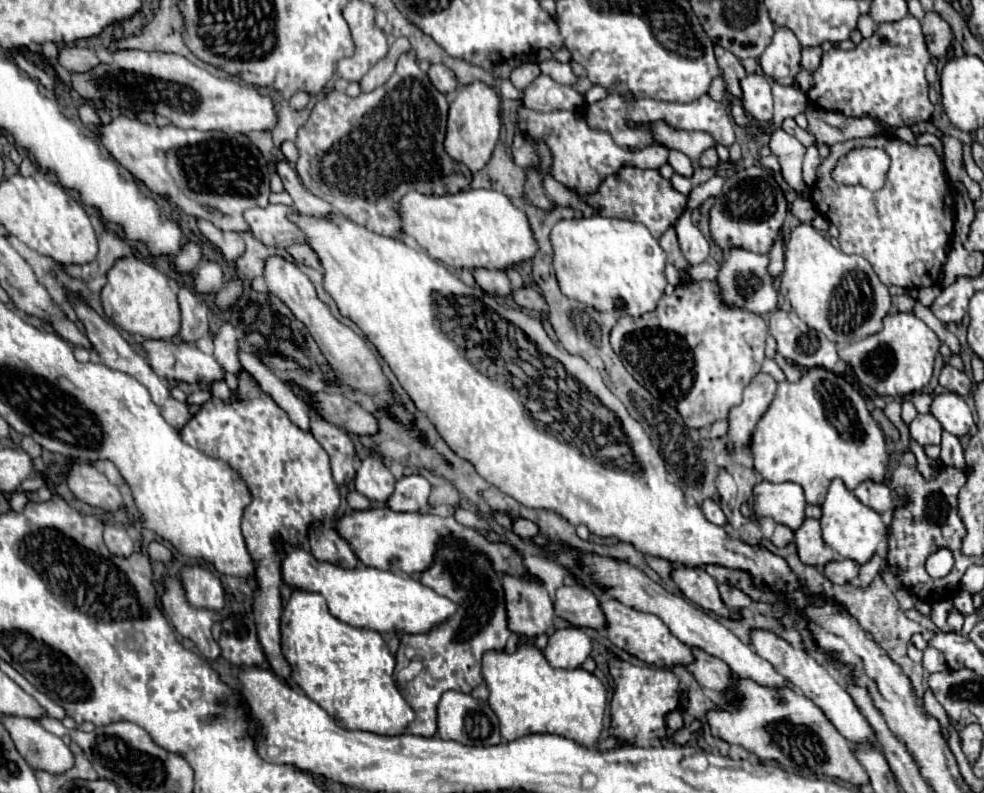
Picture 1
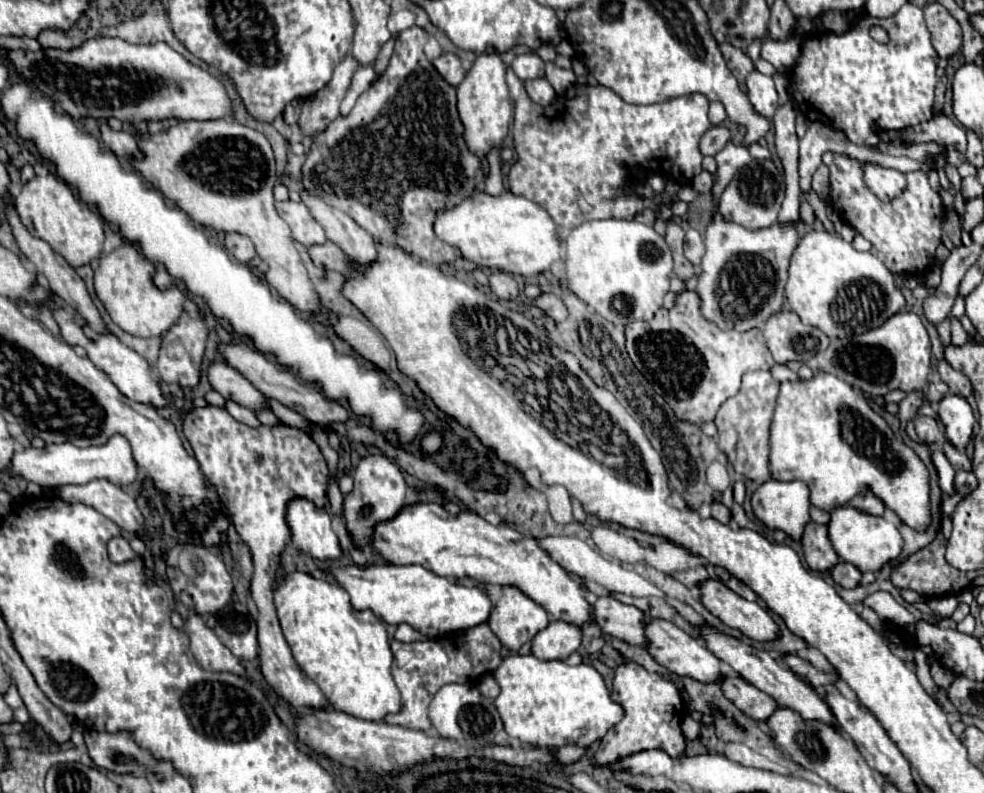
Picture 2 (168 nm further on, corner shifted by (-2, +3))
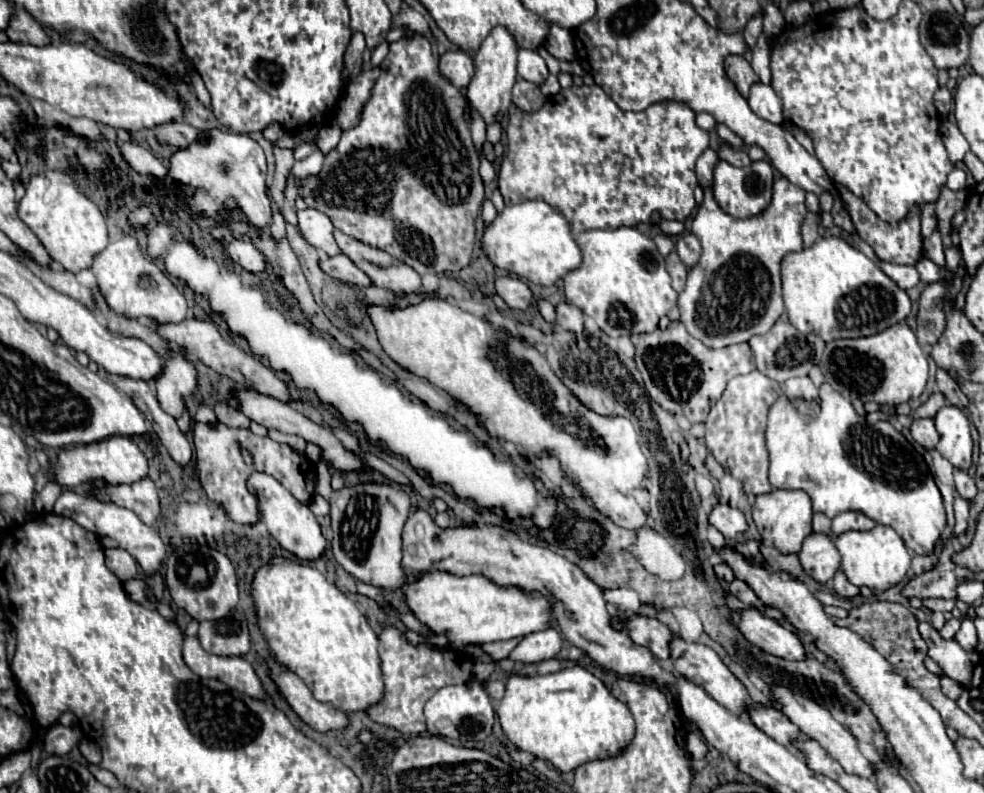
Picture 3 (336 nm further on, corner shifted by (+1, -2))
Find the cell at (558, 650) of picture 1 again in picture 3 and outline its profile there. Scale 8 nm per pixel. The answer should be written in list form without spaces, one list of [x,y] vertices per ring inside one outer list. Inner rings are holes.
[[[547,628],[527,634],[509,658],[523,664],[539,664],[543,660],[555,658],[561,652],[561,648],[563,648],[563,638],[557,632],[557,628]]]

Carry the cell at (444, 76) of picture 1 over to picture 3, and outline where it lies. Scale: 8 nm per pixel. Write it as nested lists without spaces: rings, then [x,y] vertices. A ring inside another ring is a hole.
[[[445,52],[439,58],[439,74],[463,90],[473,78],[473,60],[465,52]]]

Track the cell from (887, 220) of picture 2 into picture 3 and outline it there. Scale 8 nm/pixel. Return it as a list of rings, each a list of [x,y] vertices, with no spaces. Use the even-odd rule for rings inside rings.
[[[835,182],[835,188],[845,204],[845,210],[849,212],[853,224],[855,224],[855,230],[857,234],[861,236],[861,240],[865,240],[873,250],[875,254],[881,258],[881,260],[887,260],[887,262],[893,262],[893,264],[917,264],[921,258],[923,258],[923,236],[921,236],[921,206],[913,206],[909,210],[909,214],[899,220],[897,224],[889,224],[885,220],[881,220],[861,198],[857,198],[851,190],[847,190],[843,184],[837,184]]]

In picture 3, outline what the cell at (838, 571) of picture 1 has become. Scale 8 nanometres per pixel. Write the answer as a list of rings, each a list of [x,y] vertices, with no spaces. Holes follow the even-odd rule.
[[[839,570],[837,574],[835,574],[835,578],[833,578],[833,590],[835,590],[835,594],[837,596],[841,596],[841,598],[853,598],[853,596],[857,596],[859,594],[859,588],[855,586],[855,584],[851,584],[847,578],[845,578],[845,574]]]

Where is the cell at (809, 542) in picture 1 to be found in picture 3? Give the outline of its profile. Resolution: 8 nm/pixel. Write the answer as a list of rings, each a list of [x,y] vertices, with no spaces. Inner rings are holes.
[[[809,534],[803,540],[799,560],[803,570],[821,584],[827,584],[839,570],[839,554],[831,536],[827,534]]]

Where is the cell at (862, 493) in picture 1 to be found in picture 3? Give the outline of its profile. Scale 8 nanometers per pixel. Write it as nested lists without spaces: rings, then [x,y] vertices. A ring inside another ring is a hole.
[[[849,510],[849,512],[841,512],[833,518],[833,536],[841,534],[845,530],[871,530],[873,526],[877,526],[875,520],[867,518],[861,512]]]

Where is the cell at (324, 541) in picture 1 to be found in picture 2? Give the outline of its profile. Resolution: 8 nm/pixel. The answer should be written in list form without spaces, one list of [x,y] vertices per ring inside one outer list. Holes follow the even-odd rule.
[[[288,501],[288,529],[292,529],[292,545],[302,553],[320,561],[340,559],[340,543],[330,527],[330,515],[326,513],[326,509],[312,505],[312,501]]]

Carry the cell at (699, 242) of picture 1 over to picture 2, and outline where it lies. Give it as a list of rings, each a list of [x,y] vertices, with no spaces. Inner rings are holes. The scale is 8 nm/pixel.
[[[688,229],[686,231],[686,241],[684,241],[684,255],[686,259],[698,267],[700,261],[702,261],[702,255],[704,255],[704,239],[702,235],[696,231],[696,229]]]

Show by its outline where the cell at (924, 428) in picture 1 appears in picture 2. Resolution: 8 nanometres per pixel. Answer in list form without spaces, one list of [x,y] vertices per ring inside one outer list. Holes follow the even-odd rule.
[[[916,417],[914,419],[914,427],[916,427],[916,433],[918,437],[928,443],[928,445],[934,445],[938,441],[942,441],[942,433],[938,429],[938,423],[932,419],[932,417]]]

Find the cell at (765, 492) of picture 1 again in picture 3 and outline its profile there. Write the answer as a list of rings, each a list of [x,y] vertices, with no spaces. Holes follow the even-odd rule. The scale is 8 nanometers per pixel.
[[[773,490],[767,494],[759,494],[753,504],[753,520],[763,536],[763,540],[775,544],[775,548],[783,554],[799,552],[805,536],[811,534],[811,500],[803,490]]]

